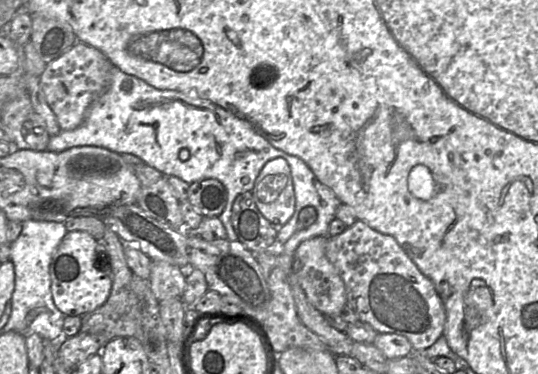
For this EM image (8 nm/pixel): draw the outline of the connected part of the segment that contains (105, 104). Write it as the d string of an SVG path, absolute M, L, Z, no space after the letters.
M111 66L106 88L91 103L83 122L75 129L60 130L57 135L50 136L47 150L62 152L76 146L97 146L121 155L126 153L133 154L142 159L147 165L160 171L164 176L176 176L188 184L204 179L216 179L220 181L226 188L227 201L223 212L218 218L226 230L226 239L229 241L238 240L231 221L235 198L244 192L252 191L261 169L272 159L283 158L288 163L295 194L294 213L289 221L277 231L277 244L280 246L297 231L299 213L306 206L312 206L317 213L315 222L307 232L311 233L311 239L319 236L329 236L329 224L336 218L336 209L341 203L335 193L318 180L303 160L273 147L247 121L238 118L230 111L195 94L157 89L133 75L122 72L116 66Z

